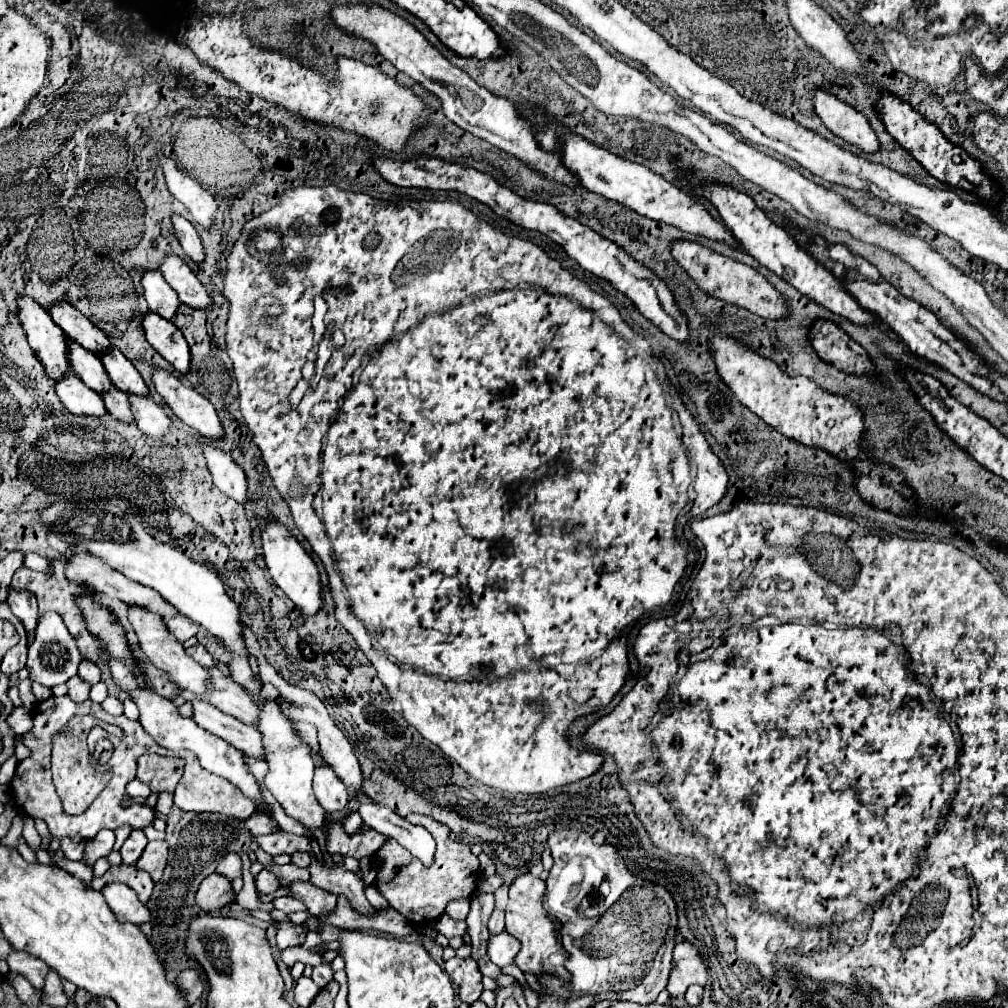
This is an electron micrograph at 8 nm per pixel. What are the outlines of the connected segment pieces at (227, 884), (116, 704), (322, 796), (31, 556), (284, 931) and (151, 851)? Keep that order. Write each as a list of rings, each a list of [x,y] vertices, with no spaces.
[[[211,873],[209,877],[205,877],[197,891],[197,905],[207,913],[213,913],[233,901],[235,891],[231,887],[231,881],[219,873]]]
[[[107,697],[107,699],[101,703],[101,707],[103,707],[107,713],[111,713],[111,715],[123,715],[123,703],[121,703],[117,697]]]
[[[315,767],[313,775],[313,791],[317,801],[327,813],[341,811],[349,803],[347,787],[341,783],[341,779],[335,775],[333,767]]]
[[[27,553],[27,555],[25,555],[25,567],[33,569],[33,571],[51,573],[51,563],[49,563],[49,559],[45,559],[45,557],[41,557],[41,555],[35,555],[35,553]]]
[[[279,923],[276,933],[276,942],[279,949],[287,949],[287,947],[297,947],[305,943],[305,935],[307,929],[303,925],[295,925],[295,923]]]
[[[151,841],[135,867],[147,871],[153,877],[153,881],[159,881],[165,865],[167,865],[167,841]]]

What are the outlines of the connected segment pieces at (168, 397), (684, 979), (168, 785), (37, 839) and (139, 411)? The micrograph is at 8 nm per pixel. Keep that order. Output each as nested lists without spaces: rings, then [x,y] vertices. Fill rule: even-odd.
[[[153,367],[151,379],[163,401],[183,423],[191,425],[193,429],[207,437],[223,435],[221,421],[209,399],[199,395],[191,385],[187,385],[183,379],[169,373],[167,369]]]
[[[683,941],[683,943],[677,943],[675,951],[673,951],[673,969],[669,975],[667,991],[671,993],[671,997],[681,997],[693,983],[705,985],[707,969],[705,969],[697,949],[691,943]]]
[[[141,755],[137,759],[137,777],[147,783],[153,793],[173,793],[183,775],[183,767],[185,759],[181,757]]]
[[[23,815],[22,818],[24,820],[22,837],[32,850],[39,849],[41,844],[41,837],[35,828],[34,819],[29,816],[27,819]]]
[[[127,395],[127,397],[137,427],[145,435],[161,439],[171,427],[171,419],[167,417],[165,409],[159,407],[151,397],[143,397],[143,395]]]

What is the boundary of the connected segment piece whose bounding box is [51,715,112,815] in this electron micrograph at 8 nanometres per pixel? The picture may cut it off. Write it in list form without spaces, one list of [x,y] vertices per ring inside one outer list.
[[[83,715],[83,717],[73,717],[63,729],[71,729],[67,731],[65,735],[53,739],[53,765],[51,765],[51,771],[53,771],[53,783],[57,787],[57,793],[63,801],[63,811],[67,815],[79,815],[83,813],[91,803],[93,799],[105,789],[107,781],[110,781],[112,772],[100,773],[95,771],[89,763],[89,749],[87,749],[87,735],[91,731],[91,727],[97,723],[97,719],[93,715]]]

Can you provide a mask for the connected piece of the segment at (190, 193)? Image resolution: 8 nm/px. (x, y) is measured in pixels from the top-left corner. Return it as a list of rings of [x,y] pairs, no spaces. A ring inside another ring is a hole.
[[[165,155],[159,157],[159,165],[163,169],[167,189],[173,193],[173,197],[177,197],[191,211],[197,223],[209,229],[213,223],[213,215],[217,211],[215,199],[197,181],[193,181],[189,175],[177,169],[171,157],[165,157]]]

